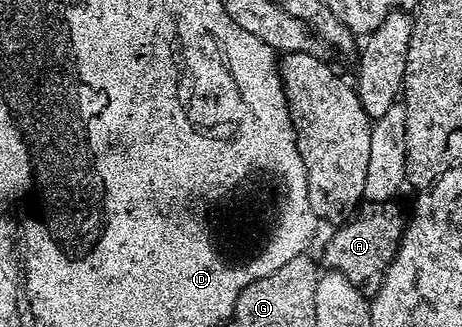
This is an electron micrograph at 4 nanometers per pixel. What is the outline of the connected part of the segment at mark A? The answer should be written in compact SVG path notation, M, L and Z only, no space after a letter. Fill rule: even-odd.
M369 201L358 206L359 214L352 221L347 221L327 241L323 249L323 261L326 268L332 273L339 273L346 281L357 287L371 276L380 272L381 266L388 260L398 238L402 218L394 209L394 204L381 201ZM380 264L380 265L379 265Z

